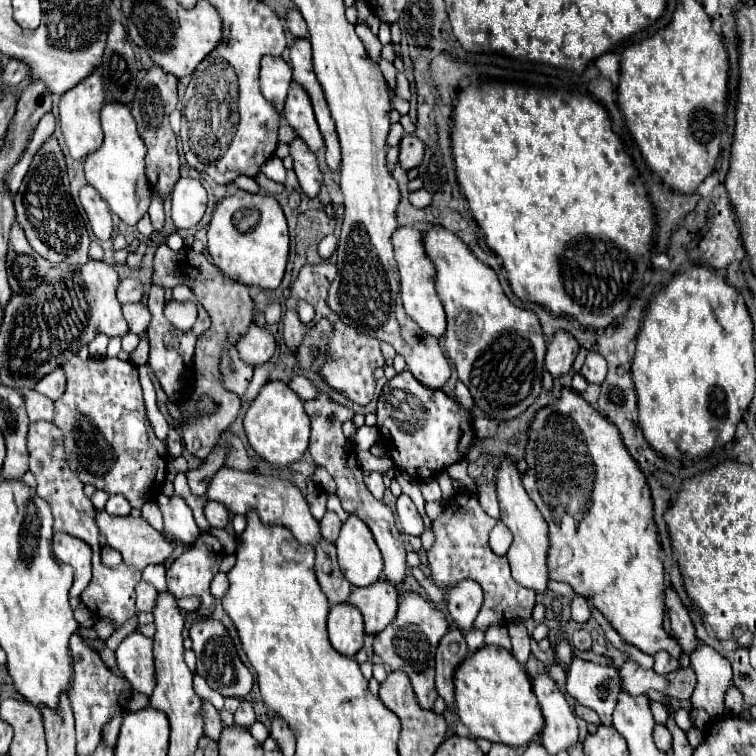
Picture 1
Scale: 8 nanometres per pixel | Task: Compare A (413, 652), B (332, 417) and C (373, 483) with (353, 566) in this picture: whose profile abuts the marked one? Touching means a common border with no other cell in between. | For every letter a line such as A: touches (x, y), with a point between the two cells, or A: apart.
A: apart
B: touches (374, 540)
C: apart

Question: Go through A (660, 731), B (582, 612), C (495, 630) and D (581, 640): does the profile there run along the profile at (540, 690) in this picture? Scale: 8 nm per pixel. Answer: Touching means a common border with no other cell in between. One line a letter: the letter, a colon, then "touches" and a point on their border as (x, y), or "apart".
A: apart
B: apart
C: apart
D: apart

